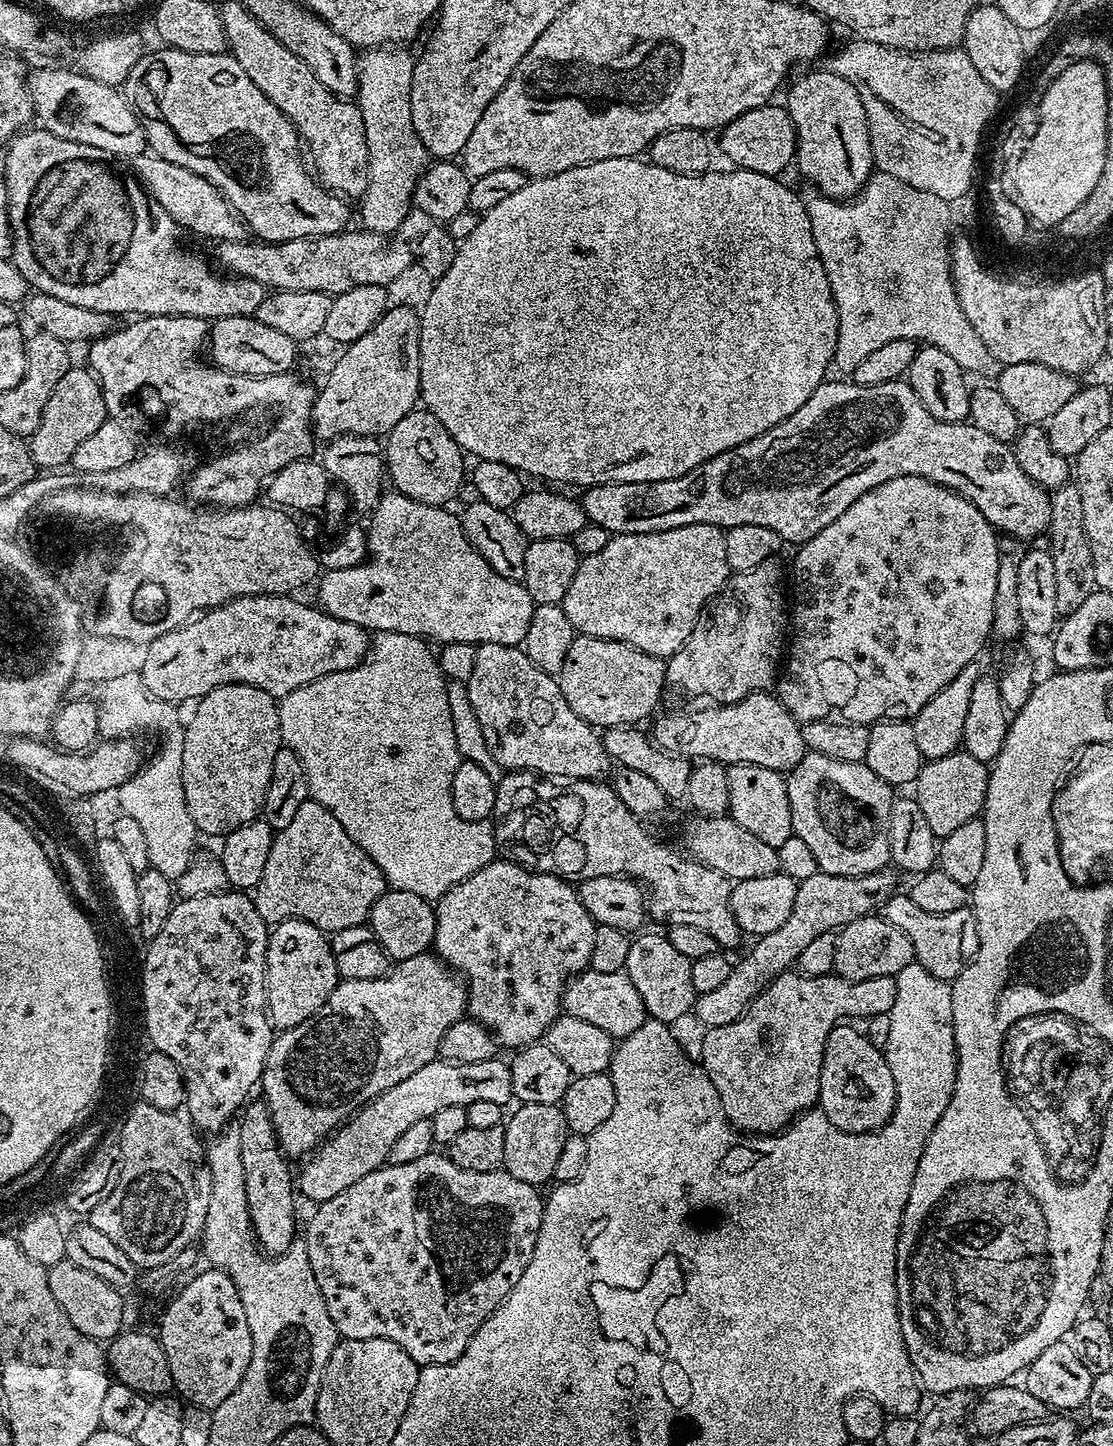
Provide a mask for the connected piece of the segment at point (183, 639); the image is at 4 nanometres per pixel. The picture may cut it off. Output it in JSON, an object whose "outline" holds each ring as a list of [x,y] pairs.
{"outline":[[[291,595],[286,596],[240,596],[236,600],[229,600],[227,604],[221,604],[219,608],[215,610],[205,611],[203,614],[197,615],[195,619],[191,622],[183,625],[178,628],[175,632],[169,633],[167,636],[161,637],[159,640],[147,646],[146,651],[144,653],[144,665],[138,668],[141,679],[144,682],[144,686],[149,695],[153,696],[153,698],[158,699],[160,701],[165,702],[173,702],[172,700],[192,700],[191,702],[199,701],[200,697],[205,696],[210,690],[214,690],[218,686],[226,686],[227,684],[249,684],[250,686],[254,686],[255,688],[261,688],[262,690],[266,690],[271,694],[271,696],[275,696],[277,698],[281,696],[285,696],[286,694],[290,694],[292,690],[298,690],[300,686],[306,686],[310,682],[314,682],[318,678],[322,678],[326,674],[338,674],[342,670],[354,670],[360,664],[365,663],[366,657],[370,652],[370,636],[367,631],[363,628],[359,628],[354,622],[346,622],[342,618],[334,618],[333,616],[328,615],[327,612],[321,610],[319,607],[313,606],[311,608],[308,604],[303,604],[302,601],[296,600],[300,598],[293,598]]]}

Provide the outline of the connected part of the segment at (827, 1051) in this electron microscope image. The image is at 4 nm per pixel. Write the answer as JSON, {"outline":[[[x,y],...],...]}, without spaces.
{"outline":[[[848,1026],[833,1028],[828,1035],[828,1041],[824,1043],[818,1108],[839,1132],[875,1132],[888,1123],[892,1111],[896,1109],[896,1079],[894,1074],[890,1074],[887,1055],[881,1049],[875,1048],[861,1029],[859,1032],[856,1028],[844,1027]]]}

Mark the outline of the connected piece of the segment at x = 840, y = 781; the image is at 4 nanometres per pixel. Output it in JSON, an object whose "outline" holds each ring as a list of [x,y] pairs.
{"outline":[[[808,752],[798,766],[787,773],[788,797],[792,830],[795,836],[806,842],[814,853],[821,872],[835,876],[865,876],[883,872],[889,867],[890,854],[890,812],[894,799],[893,785],[886,783],[868,765],[854,762],[838,762],[817,752]]]}

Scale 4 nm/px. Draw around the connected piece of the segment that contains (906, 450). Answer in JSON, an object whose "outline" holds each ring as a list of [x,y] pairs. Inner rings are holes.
{"outline":[[[903,379],[878,386],[831,380],[820,384],[790,418],[766,434],[718,454],[678,478],[666,478],[662,482],[594,484],[583,489],[579,501],[588,515],[588,523],[602,526],[617,536],[650,534],[695,524],[713,524],[725,530],[734,526],[766,526],[766,530],[774,530],[781,541],[788,543],[789,540],[792,546],[799,546],[830,526],[838,514],[844,514],[862,494],[882,482],[899,476],[921,476],[959,492],[993,528],[1020,542],[1047,533],[1049,489],[1034,482],[1034,478],[1018,466],[1015,451],[1005,441],[986,434],[986,430],[978,430],[971,422],[955,424],[934,418]]]}

